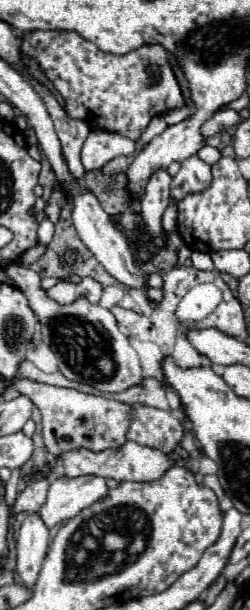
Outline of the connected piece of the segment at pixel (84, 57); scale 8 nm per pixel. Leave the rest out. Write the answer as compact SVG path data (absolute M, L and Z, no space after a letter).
M34 30L22 36L20 52L38 62L40 70L62 96L66 114L86 122L90 130L116 132L138 140L154 116L164 116L168 110L186 106L162 44L144 44L126 56L114 56L98 50L96 44L76 32Z

